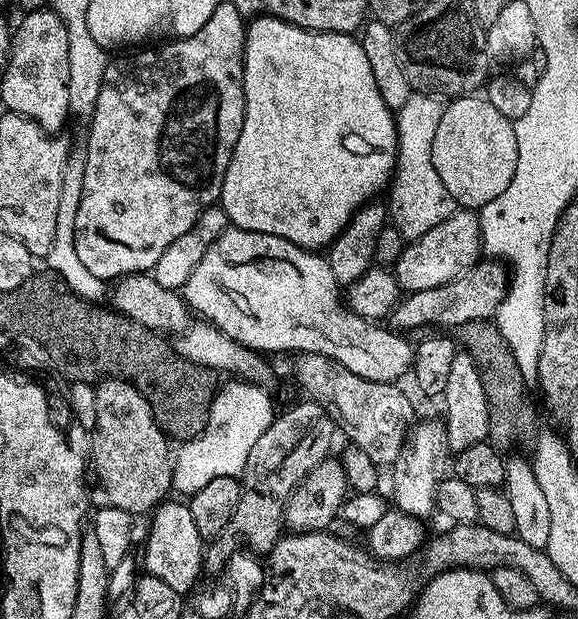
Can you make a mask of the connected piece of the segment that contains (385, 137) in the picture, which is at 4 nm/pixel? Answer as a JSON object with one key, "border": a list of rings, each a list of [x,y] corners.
{"border":[[[257,16],[247,24],[247,41],[243,51],[243,89],[245,90],[245,118],[241,126],[241,134],[237,138],[237,146],[229,158],[229,166],[225,170],[223,189],[219,195],[221,207],[225,210],[228,221],[234,227],[244,228],[250,232],[273,234],[277,238],[285,238],[297,246],[308,250],[323,250],[332,244],[337,234],[351,220],[356,208],[374,201],[379,191],[388,187],[395,170],[397,146],[397,130],[395,129],[395,112],[385,106],[385,98],[381,98],[381,90],[377,90],[377,82],[373,79],[373,69],[369,66],[369,58],[365,58],[362,43],[354,35],[346,32],[310,32],[308,28],[298,28],[279,20],[275,16]]]}

